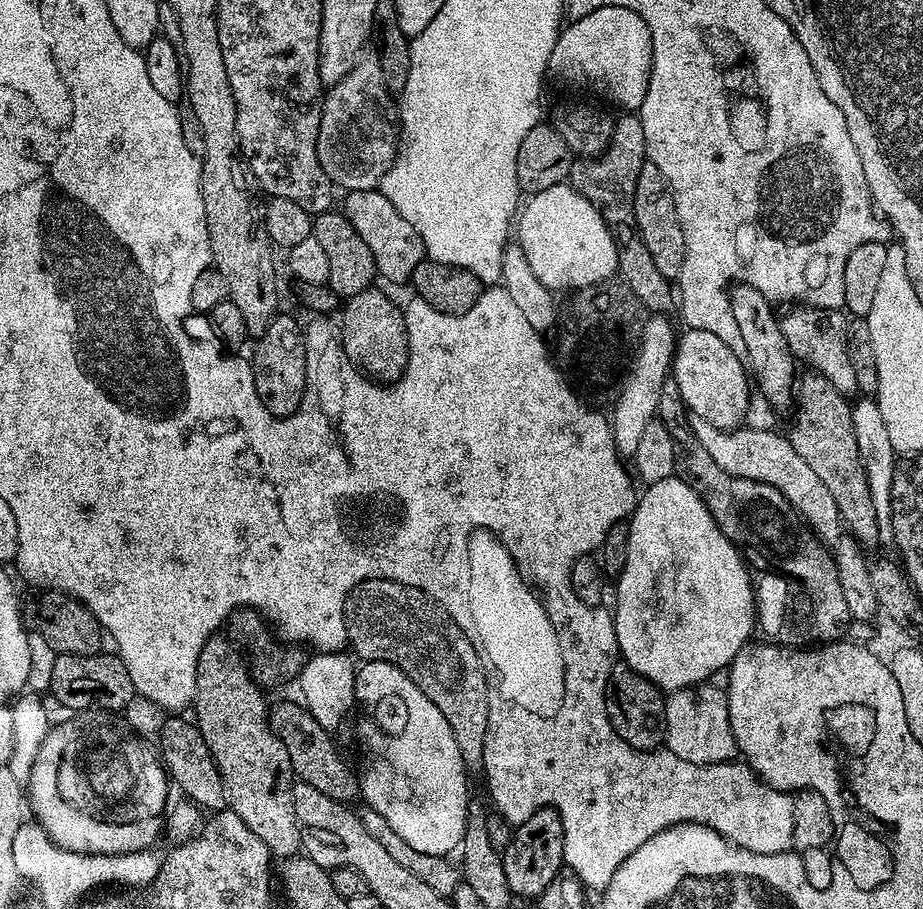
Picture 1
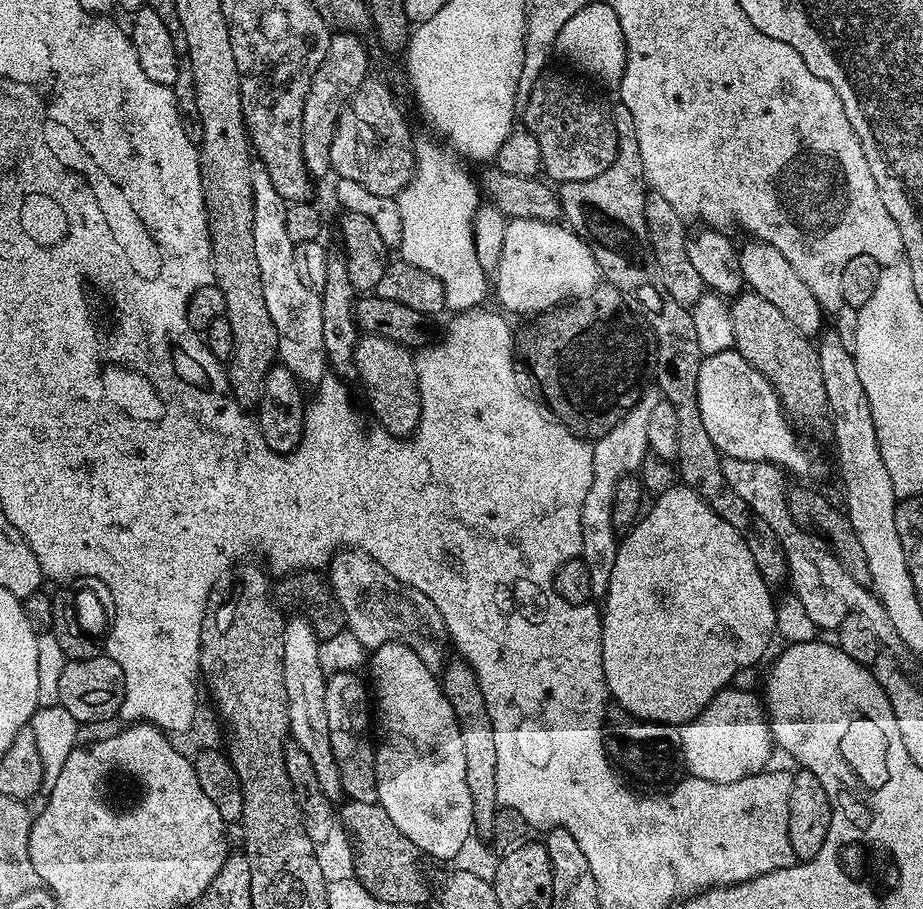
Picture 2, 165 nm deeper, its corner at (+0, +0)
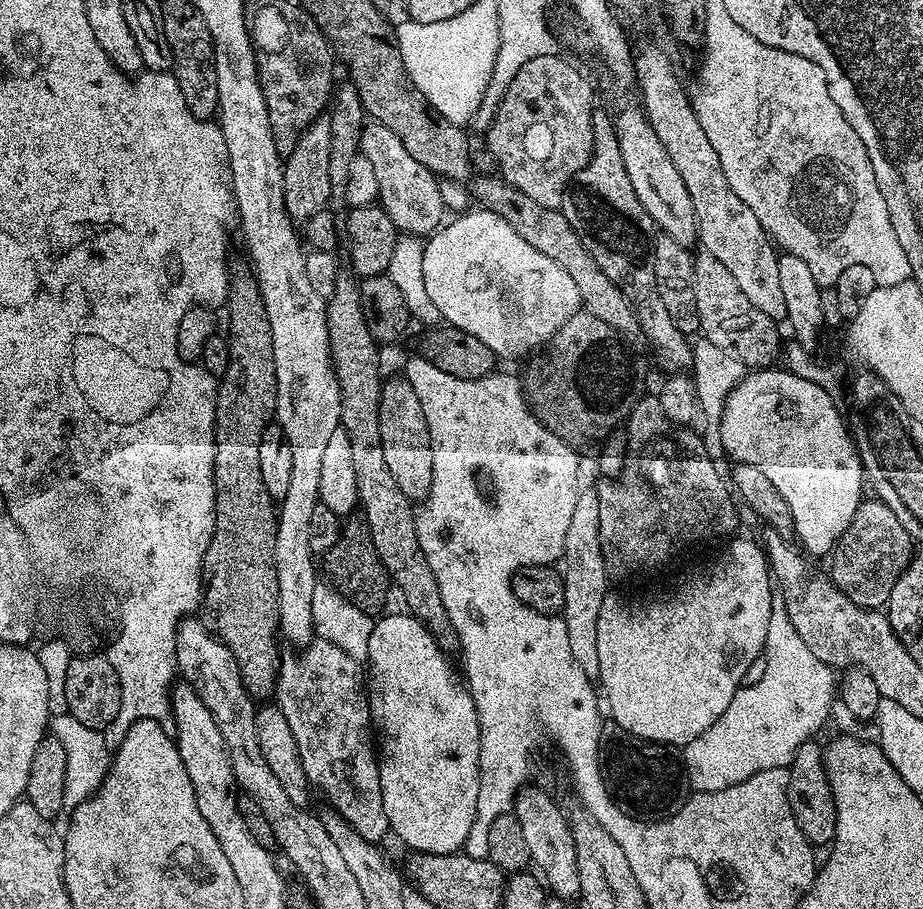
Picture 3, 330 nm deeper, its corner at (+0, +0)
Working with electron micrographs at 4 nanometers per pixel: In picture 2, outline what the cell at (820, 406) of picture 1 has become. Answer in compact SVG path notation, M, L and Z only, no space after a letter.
M751 290L741 291L740 295L735 297L730 304L730 323L732 325L732 333L734 334L735 351L742 354L742 358L746 358L746 362L750 362L750 366L754 366L754 370L758 370L758 374L762 374L770 382L770 386L778 394L780 405L784 407L784 414L789 421L797 429L805 428L808 432L820 432L829 427L830 417L828 414L828 403L826 402L826 386L822 383L822 370L818 367L818 354L816 353L816 344L809 337L801 334L795 326L790 322L790 318L786 318L786 314L782 314L782 310L778 310L778 306L773 306L771 302L766 302L766 298L762 298L756 292Z

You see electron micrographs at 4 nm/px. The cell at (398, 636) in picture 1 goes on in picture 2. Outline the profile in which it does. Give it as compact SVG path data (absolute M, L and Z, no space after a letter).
M357 548L340 549L332 557L327 572L331 590L345 612L347 631L352 632L366 650L375 650L384 644L405 644L426 662L430 671L439 673L443 669L446 663L444 640L446 644L448 630L442 614L438 614L438 606L434 606L426 594L398 582L398 578L382 570L370 554Z

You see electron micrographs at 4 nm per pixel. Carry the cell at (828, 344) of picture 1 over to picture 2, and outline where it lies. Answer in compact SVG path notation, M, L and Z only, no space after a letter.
M755 238L749 239L747 242L749 244L741 243L738 248L740 269L744 275L745 285L762 298L766 298L766 302L778 306L778 310L782 310L782 314L786 314L786 318L790 318L792 325L801 334L809 338L815 337L821 331L820 323L826 319L826 316L814 298L810 286L806 286L806 282L802 282L798 270L794 270L794 266L790 266L790 262L786 262L786 258L782 258L782 254L778 254L778 250L774 250L774 246Z

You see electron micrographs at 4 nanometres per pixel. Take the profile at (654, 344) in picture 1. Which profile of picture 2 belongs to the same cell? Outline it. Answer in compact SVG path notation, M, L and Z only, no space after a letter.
M645 387L640 401L630 409L606 435L599 437L592 444L594 458L594 478L590 482L590 490L586 493L586 502L582 502L582 550L586 570L590 570L590 586L592 595L602 598L608 593L610 573L614 570L614 558L618 547L618 534L614 530L612 515L614 514L614 486L622 482L622 478L639 473L643 469L645 460L649 459L648 439L646 433L650 413L654 406L662 399L659 388Z

